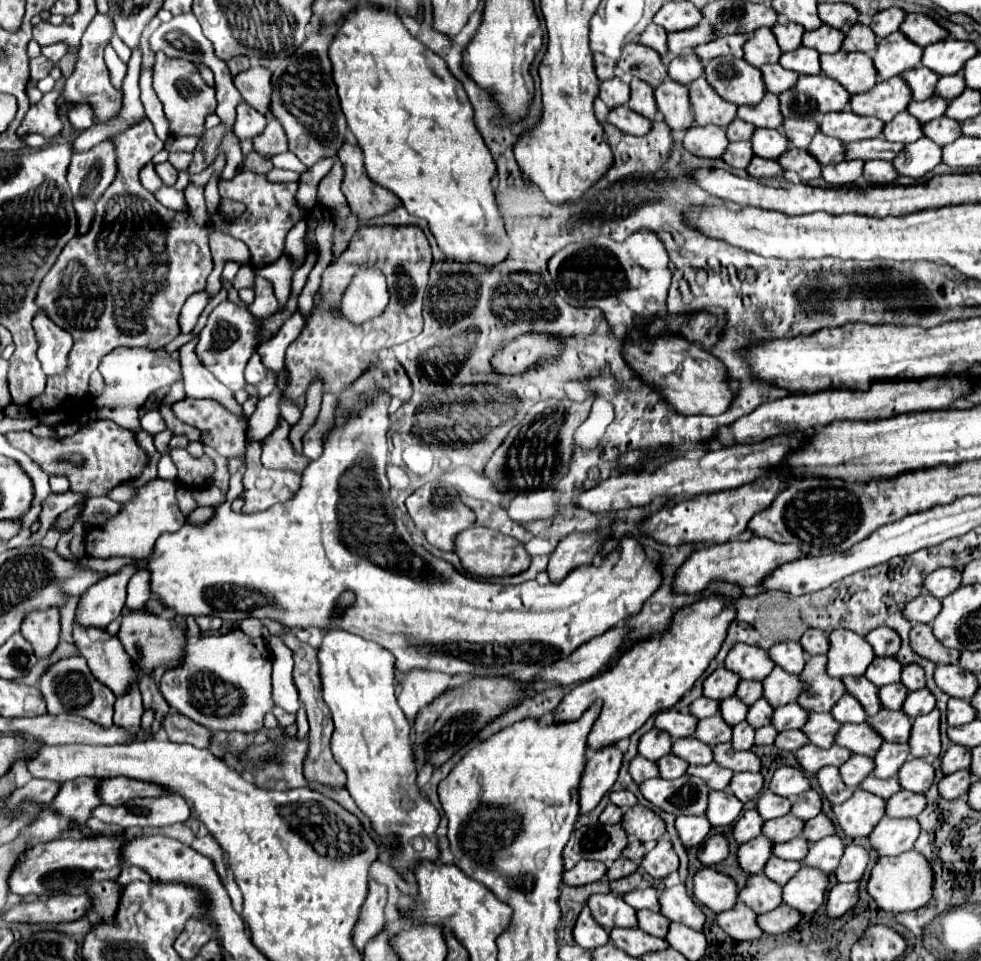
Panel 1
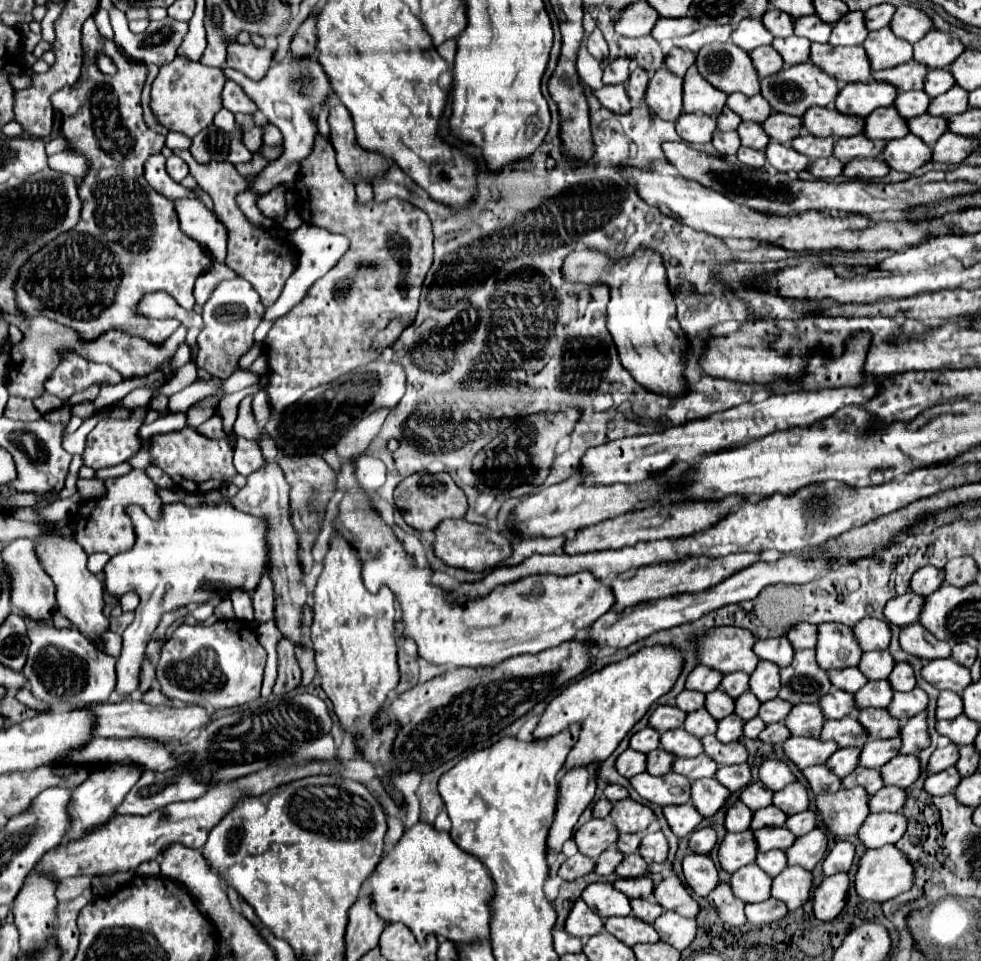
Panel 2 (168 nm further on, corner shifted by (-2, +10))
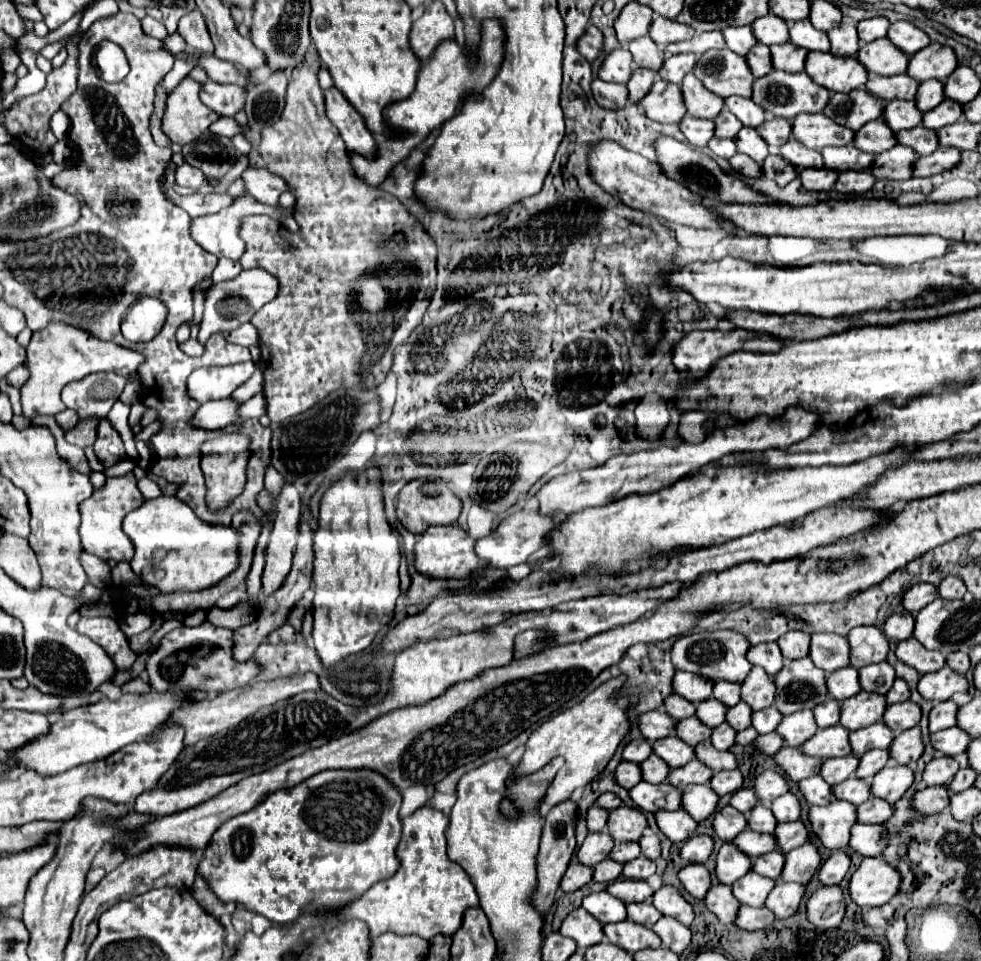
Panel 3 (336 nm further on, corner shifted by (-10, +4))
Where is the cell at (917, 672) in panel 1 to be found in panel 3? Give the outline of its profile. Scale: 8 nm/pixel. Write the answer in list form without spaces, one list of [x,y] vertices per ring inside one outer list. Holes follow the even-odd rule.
[[[901,678],[895,680],[893,688],[887,692],[887,702],[889,704],[895,704],[895,702],[905,702],[911,698],[911,690],[909,690],[909,684]]]

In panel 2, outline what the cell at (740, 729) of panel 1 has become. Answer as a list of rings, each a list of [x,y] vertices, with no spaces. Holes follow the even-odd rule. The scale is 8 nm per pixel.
[[[733,714],[733,716],[717,722],[715,736],[717,736],[719,742],[735,742],[735,740],[741,738],[741,730],[743,730],[743,722],[741,722],[741,718],[737,718]]]

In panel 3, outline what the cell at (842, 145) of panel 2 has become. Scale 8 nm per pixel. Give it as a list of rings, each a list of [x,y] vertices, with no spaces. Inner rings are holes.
[[[855,144],[841,146],[841,148],[823,148],[821,154],[825,160],[825,166],[837,168],[839,172],[843,172],[843,170],[869,170],[875,160],[873,154],[859,150]]]

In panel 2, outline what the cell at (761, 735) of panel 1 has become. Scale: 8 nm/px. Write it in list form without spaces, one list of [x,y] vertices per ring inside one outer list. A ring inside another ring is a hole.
[[[753,718],[753,720],[747,720],[745,726],[743,726],[743,736],[745,738],[757,738],[759,732],[765,728],[765,724],[761,722],[761,718]]]

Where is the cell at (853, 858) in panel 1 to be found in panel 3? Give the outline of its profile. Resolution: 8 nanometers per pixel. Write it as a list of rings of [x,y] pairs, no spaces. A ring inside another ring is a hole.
[[[841,850],[835,852],[827,862],[821,864],[821,870],[819,870],[819,880],[821,880],[821,884],[825,884],[825,886],[839,884],[839,882],[845,878],[849,866],[851,866],[849,854],[845,854],[845,852],[841,852]]]

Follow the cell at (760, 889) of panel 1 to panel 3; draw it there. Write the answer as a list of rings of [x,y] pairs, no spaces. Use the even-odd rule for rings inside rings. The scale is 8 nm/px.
[[[747,872],[737,884],[733,884],[733,896],[747,906],[763,906],[769,892],[773,890],[775,880],[759,876],[757,872]]]

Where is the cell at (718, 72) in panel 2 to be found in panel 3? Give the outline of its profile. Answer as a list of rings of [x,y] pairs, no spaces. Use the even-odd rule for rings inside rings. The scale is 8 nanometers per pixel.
[[[709,50],[705,52],[697,66],[695,76],[705,84],[707,90],[715,92],[721,98],[731,94],[751,98],[753,96],[753,72],[743,56],[723,50]]]

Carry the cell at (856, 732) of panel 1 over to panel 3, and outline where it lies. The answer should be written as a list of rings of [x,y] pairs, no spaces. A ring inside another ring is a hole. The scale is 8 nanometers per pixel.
[[[841,724],[819,730],[801,750],[813,758],[841,758],[851,754],[851,744],[849,744],[849,730],[841,728]]]

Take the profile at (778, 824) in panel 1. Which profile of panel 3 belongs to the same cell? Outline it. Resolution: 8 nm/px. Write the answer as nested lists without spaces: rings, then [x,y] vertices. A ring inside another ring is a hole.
[[[761,804],[757,808],[753,808],[753,814],[749,814],[747,822],[749,822],[749,828],[753,828],[755,832],[769,832],[769,834],[773,834],[775,826],[777,826],[773,812]]]

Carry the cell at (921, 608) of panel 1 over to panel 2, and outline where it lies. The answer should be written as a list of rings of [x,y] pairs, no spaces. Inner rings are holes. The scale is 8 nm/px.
[[[907,592],[903,596],[895,596],[887,602],[883,614],[885,614],[885,620],[893,626],[899,626],[899,628],[905,628],[913,622],[919,620],[919,614],[921,614],[921,606],[923,606],[925,598],[923,596],[917,596],[913,592]]]

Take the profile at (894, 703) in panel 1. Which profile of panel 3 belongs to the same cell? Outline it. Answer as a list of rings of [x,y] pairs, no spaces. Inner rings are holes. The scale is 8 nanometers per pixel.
[[[863,690],[857,696],[841,702],[841,720],[839,722],[847,730],[865,728],[875,722],[881,722],[885,708],[887,708],[887,700],[883,694]]]

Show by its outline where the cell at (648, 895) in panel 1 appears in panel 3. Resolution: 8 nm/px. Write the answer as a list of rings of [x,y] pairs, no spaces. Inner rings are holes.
[[[619,878],[613,884],[609,884],[607,892],[623,900],[625,904],[647,902],[653,896],[653,888],[645,880],[625,880],[625,878]]]

